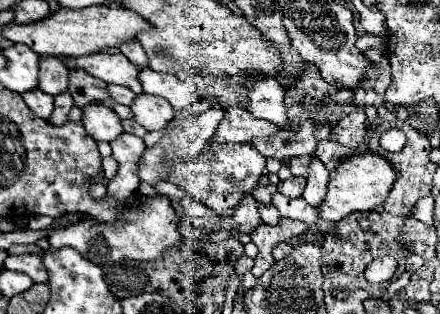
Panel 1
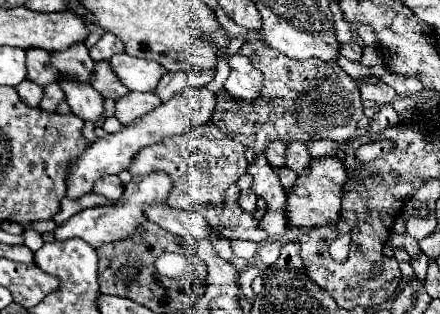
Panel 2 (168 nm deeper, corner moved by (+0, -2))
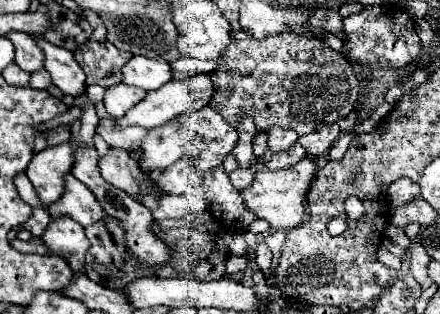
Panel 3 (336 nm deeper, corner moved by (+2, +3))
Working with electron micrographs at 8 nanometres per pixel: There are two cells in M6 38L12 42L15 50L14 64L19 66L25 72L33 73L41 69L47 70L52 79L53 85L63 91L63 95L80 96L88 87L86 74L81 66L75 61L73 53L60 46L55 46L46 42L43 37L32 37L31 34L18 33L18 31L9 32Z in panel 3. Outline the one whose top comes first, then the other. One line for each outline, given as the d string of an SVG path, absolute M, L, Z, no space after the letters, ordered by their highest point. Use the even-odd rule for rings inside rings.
M13 31L9 32L6 38L8 38L14 46L14 64L19 66L21 70L33 73L44 69L45 54L31 34Z
M34 36L34 40L45 54L44 69L49 72L53 85L60 88L63 95L77 97L83 94L88 87L87 78L73 53L46 42L43 37Z

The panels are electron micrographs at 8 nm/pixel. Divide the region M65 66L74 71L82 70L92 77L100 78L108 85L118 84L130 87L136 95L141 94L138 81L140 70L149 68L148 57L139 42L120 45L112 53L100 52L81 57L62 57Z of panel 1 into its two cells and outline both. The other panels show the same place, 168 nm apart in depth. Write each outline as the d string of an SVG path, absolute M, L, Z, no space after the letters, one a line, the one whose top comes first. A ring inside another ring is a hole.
M132 41L130 44L120 45L117 51L125 55L139 70L149 68L148 57L139 42Z
M118 51L100 52L81 57L62 57L65 66L74 71L82 70L92 77L100 78L108 85L118 84L130 87L136 95L141 94L142 86L138 81L139 68Z

